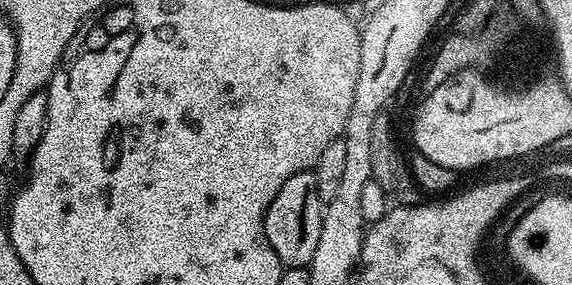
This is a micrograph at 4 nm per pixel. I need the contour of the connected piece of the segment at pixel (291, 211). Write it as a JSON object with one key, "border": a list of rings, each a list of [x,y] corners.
{"border":[[[314,171],[293,174],[293,178],[289,178],[289,182],[285,182],[281,190],[277,190],[277,198],[273,198],[263,221],[265,238],[269,238],[269,246],[273,246],[284,269],[306,269],[310,264],[313,250],[317,250],[317,242],[321,239],[324,207],[324,201],[319,198]]]}

